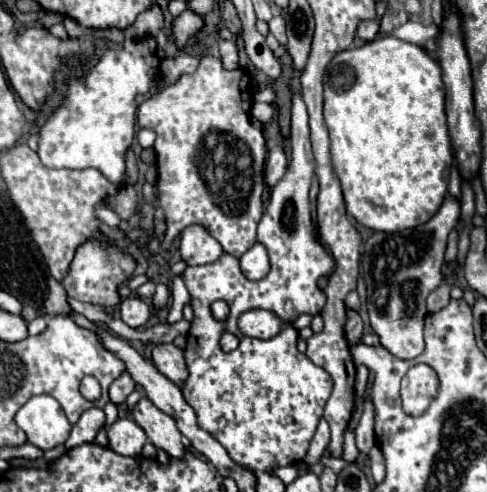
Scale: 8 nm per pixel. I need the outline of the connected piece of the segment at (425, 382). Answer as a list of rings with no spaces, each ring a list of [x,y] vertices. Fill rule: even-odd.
[[[413,365],[401,381],[401,399],[405,413],[417,417],[427,411],[427,405],[439,391],[439,377],[429,365]]]

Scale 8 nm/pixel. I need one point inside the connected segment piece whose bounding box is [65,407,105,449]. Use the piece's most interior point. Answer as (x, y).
(85, 430)

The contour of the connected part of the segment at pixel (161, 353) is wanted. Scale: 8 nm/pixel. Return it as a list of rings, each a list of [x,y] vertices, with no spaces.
[[[173,343],[155,345],[153,347],[153,363],[165,377],[169,377],[177,385],[181,385],[187,379],[183,351],[179,347],[175,347]]]

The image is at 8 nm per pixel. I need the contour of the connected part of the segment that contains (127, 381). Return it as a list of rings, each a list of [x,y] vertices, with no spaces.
[[[125,371],[119,379],[115,379],[109,387],[109,401],[111,403],[123,403],[127,399],[127,395],[135,389],[135,381],[131,379],[131,375]]]

